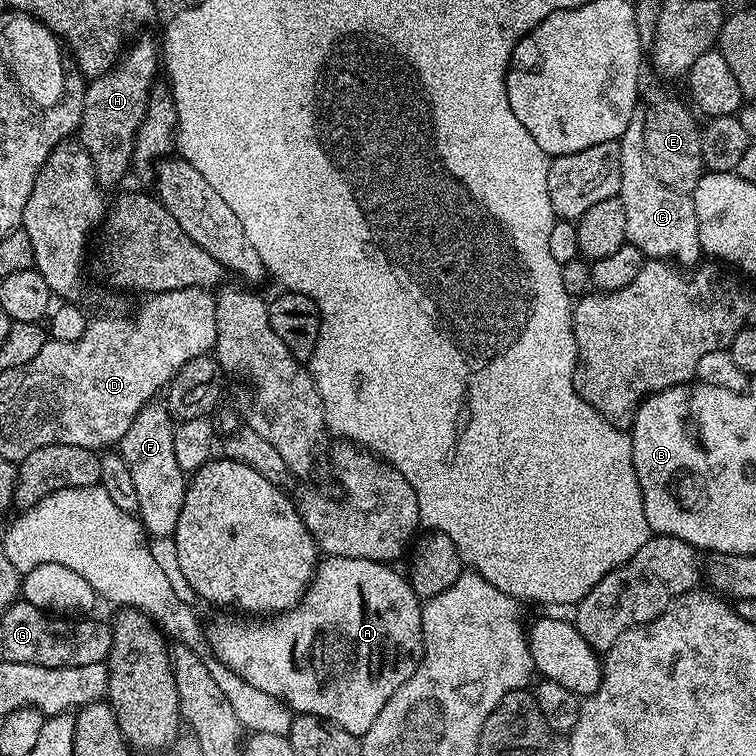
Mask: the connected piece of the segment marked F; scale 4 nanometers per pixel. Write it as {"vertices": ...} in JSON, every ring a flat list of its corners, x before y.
{"vertices":[[149,402,142,411,136,415,134,422,130,422,130,430,121,438,118,453,129,468,131,481,135,485,138,496,136,512,138,519,149,537,171,537,178,526,178,514,182,514,182,502,186,487,186,473,178,466,174,459,174,417,163,403]]}

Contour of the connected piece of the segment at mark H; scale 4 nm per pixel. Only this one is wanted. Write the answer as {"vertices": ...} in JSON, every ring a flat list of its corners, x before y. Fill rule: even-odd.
{"vertices":[[140,40,137,44,129,43,123,49,119,60,113,64,110,71,102,76,93,76,87,81,84,89,84,105,82,106,82,118,78,129,78,143,90,154,96,181,101,189,109,190,115,184,120,184,124,180,124,175,128,172,128,167,133,167,134,161,132,152,136,148,136,134,140,129,140,123,144,120,144,115,148,109,148,101,153,95,152,75,158,72,160,56,158,44,152,40]]}

